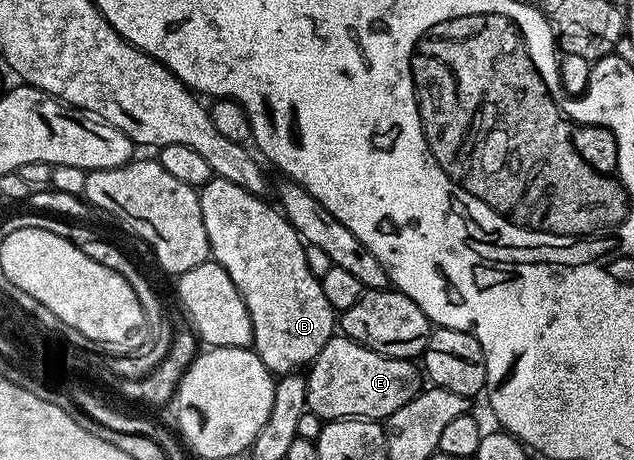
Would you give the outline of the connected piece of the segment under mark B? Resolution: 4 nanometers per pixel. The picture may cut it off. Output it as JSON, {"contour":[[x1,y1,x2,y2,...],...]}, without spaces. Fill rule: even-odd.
{"contour":[[212,178,204,188,198,189,198,194,201,202,201,218,205,218,205,234,209,234,210,259,214,260,216,264,220,264,225,270,225,274,229,274,229,278,233,278,233,286,237,286,245,306,249,310,249,318,253,326,253,350,261,358,263,365,273,374,295,374,306,369,311,361,317,358,317,354,325,346,325,342,329,342,331,337,336,335,337,313,325,299,325,294,319,285,320,277,315,276,313,270,309,270,309,262,305,262,305,245,295,232,295,227,287,221,286,216,274,203,266,204,266,199,249,194,245,190,241,190,241,186,233,186,233,182,228,180]]}

